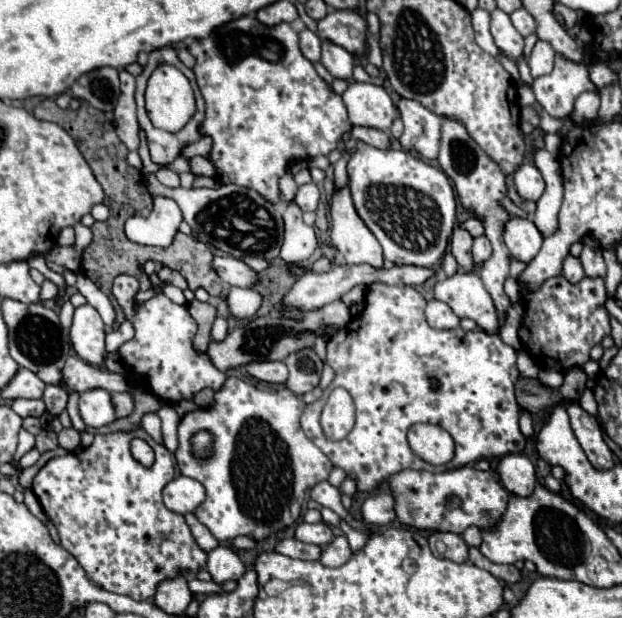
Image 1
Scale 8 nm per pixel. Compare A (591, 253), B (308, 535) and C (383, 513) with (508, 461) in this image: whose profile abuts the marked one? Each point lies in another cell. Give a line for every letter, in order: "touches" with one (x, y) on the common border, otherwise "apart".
A: apart
B: apart
C: apart

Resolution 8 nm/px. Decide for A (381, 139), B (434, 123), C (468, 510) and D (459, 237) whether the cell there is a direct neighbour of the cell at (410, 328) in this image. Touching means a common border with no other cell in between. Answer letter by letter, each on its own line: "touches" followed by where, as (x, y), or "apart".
A: apart
B: apart
C: touches (428, 470)
D: apart

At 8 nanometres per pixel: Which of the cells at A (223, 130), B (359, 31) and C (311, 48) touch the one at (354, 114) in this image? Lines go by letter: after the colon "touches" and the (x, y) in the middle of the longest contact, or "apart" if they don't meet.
A: touches (346, 111)
B: apart
C: apart

